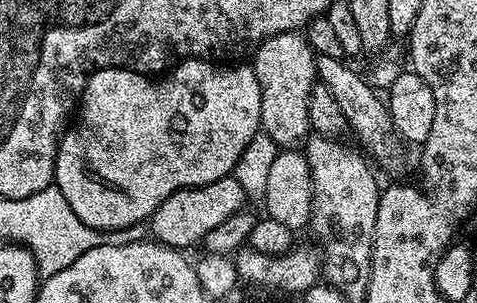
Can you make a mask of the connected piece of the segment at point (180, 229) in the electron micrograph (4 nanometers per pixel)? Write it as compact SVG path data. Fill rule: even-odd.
M229 174L223 179L212 183L206 183L200 187L186 187L175 191L161 205L157 205L155 212L149 220L149 235L156 243L162 243L164 247L176 249L188 249L196 243L202 244L204 237L217 225L229 221L238 211L244 210L248 202L248 195L241 189L241 185L235 180L234 174Z

